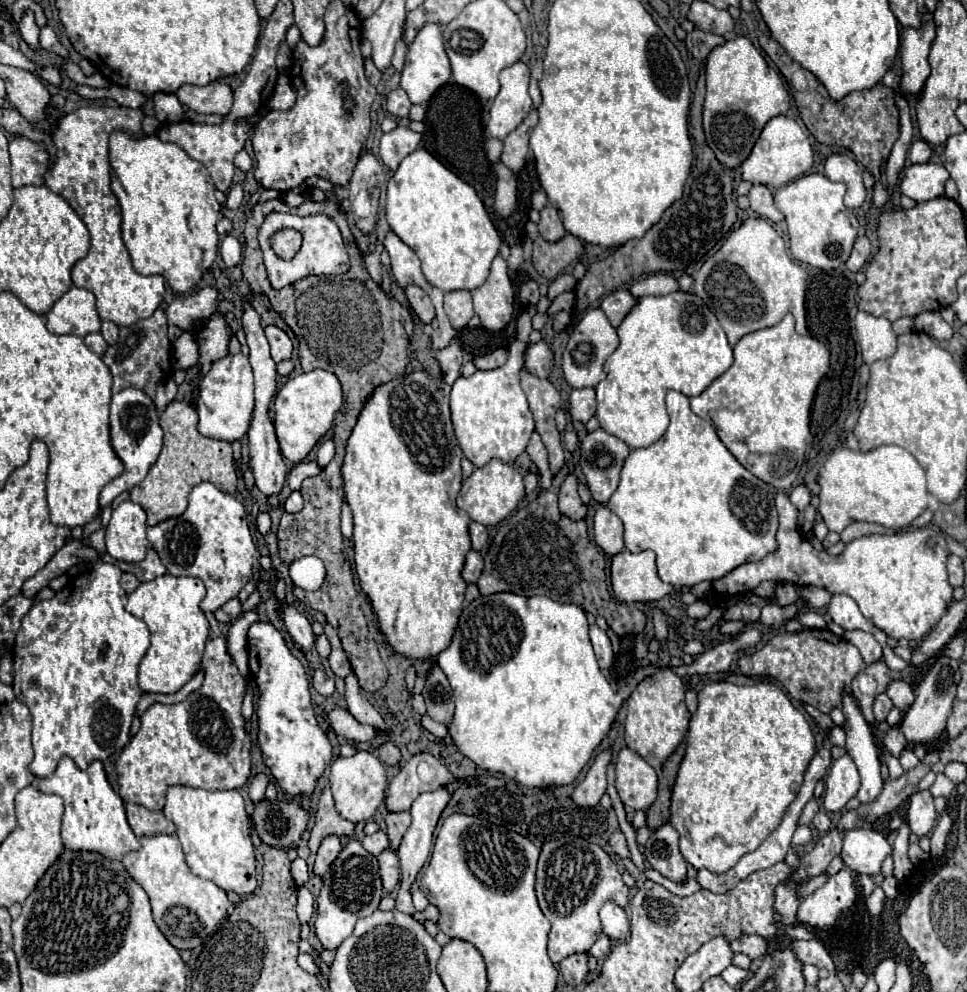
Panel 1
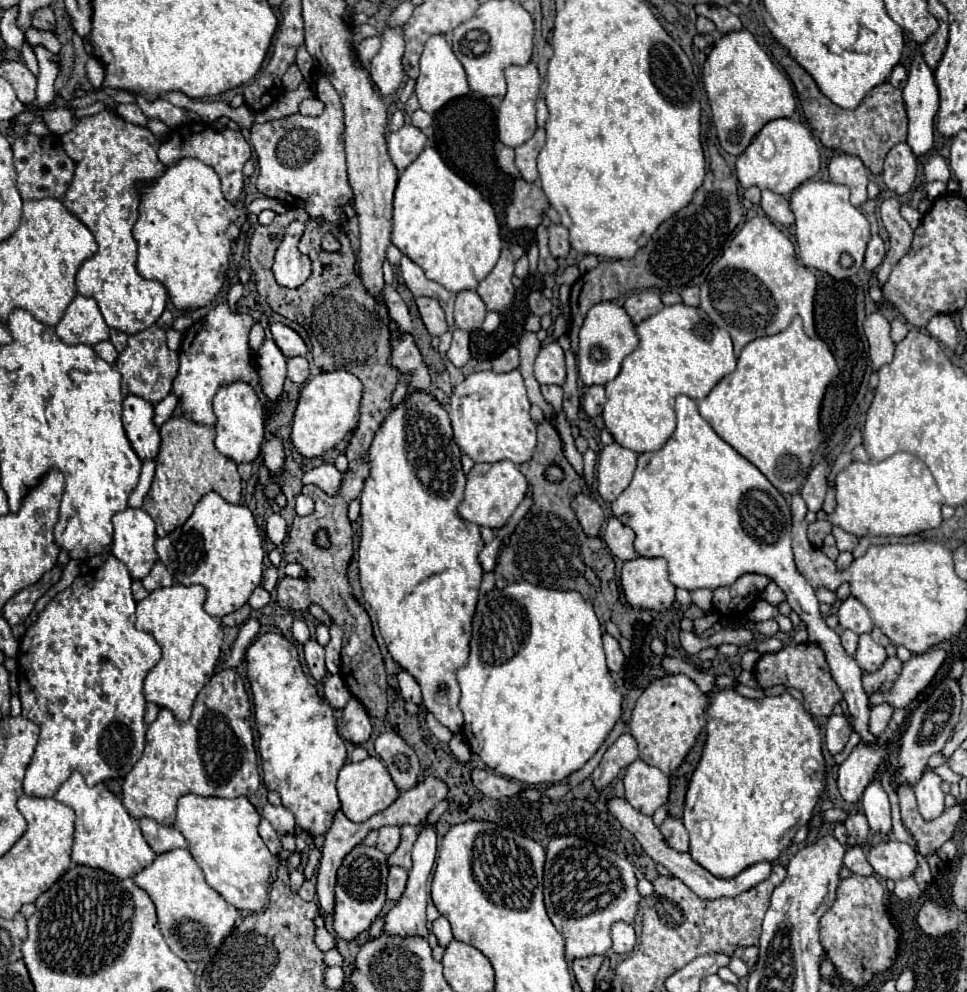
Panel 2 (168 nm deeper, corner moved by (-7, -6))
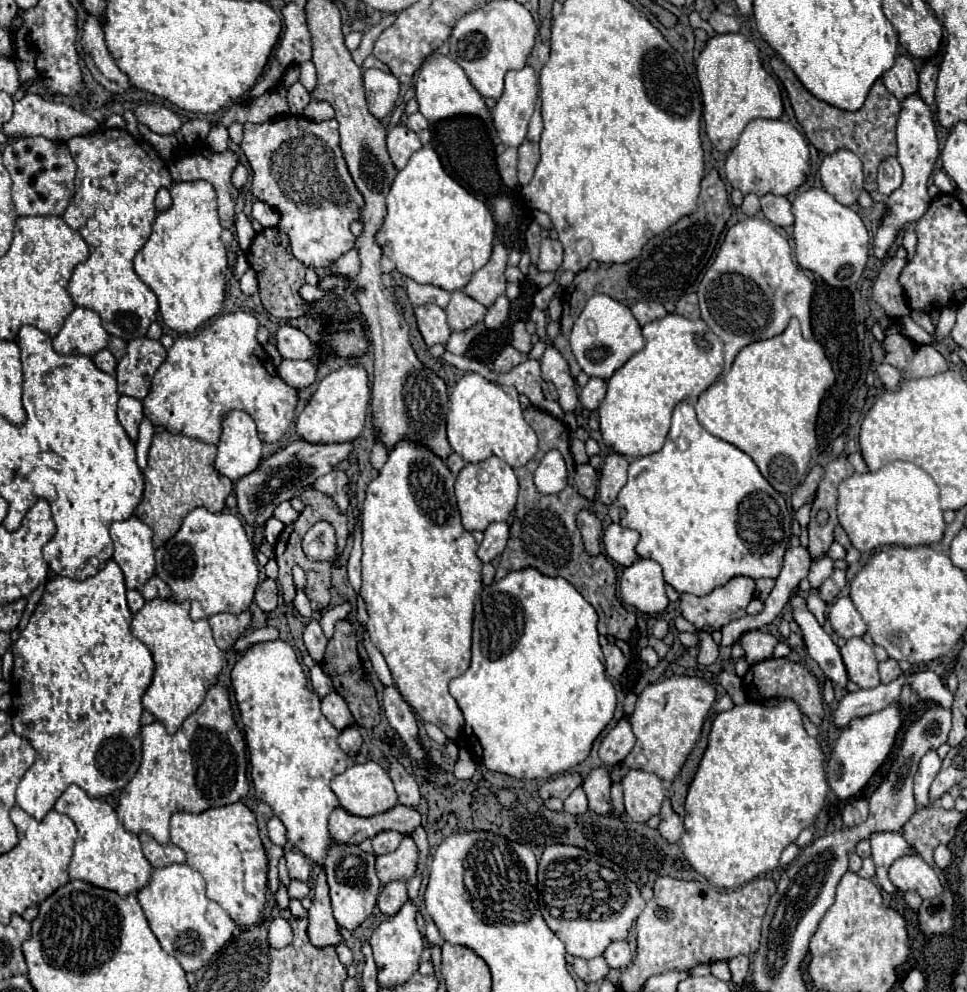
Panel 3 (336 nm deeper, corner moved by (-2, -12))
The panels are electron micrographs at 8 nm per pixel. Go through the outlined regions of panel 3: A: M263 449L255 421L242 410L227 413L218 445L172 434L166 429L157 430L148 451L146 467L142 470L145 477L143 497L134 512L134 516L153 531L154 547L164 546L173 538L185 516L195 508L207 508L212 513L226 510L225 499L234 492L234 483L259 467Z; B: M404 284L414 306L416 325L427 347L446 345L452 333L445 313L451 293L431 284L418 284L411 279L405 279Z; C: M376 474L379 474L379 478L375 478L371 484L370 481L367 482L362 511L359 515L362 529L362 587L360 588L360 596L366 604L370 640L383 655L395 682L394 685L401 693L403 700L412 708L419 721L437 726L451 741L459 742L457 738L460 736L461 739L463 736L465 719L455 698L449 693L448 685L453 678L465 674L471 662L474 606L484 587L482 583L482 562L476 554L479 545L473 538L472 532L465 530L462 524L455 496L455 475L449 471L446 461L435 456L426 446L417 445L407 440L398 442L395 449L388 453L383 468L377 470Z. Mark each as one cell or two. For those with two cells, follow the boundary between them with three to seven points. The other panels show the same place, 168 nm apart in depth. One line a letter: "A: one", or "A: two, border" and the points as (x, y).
A: two, border (218, 445), (213, 466), (221, 474), (234, 482)
B: two, border (414, 307), (432, 302), (444, 309)
C: one

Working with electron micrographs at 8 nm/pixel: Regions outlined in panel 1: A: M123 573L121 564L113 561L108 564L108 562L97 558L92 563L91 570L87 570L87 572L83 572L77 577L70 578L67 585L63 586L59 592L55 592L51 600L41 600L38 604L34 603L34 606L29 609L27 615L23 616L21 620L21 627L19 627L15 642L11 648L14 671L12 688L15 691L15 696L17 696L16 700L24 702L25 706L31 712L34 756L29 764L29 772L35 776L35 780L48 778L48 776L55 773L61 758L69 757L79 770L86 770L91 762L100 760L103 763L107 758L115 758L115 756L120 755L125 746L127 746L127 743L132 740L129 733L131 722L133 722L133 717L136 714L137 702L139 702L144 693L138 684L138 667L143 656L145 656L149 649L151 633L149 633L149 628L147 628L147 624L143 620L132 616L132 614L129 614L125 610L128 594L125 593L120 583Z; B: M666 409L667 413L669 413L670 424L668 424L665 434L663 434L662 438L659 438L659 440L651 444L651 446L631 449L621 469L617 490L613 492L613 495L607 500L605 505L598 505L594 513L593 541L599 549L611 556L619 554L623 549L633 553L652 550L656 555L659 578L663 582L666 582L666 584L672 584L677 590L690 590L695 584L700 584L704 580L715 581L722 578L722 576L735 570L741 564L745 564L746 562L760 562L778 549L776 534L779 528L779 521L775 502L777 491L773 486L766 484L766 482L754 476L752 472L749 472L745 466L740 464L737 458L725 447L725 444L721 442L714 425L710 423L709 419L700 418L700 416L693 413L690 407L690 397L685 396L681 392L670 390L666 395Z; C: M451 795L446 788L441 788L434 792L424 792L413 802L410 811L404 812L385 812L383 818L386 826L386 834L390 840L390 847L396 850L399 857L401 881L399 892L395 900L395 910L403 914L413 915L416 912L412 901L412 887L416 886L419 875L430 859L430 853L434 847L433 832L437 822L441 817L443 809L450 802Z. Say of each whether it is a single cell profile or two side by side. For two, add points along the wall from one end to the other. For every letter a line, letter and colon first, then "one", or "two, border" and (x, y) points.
A: one
B: two, border (603, 505), (610, 509), (622, 523), (623, 545), (625, 548)
C: two, border (410, 811), (410, 824), (404, 832), (396, 851)

